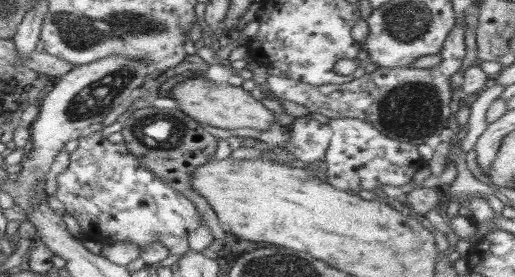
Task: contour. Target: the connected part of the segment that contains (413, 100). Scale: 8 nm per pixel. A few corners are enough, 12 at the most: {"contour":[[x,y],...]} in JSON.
{"contour":[[454,25],[433,68],[377,68],[313,86],[282,75],[275,97],[355,117],[419,146],[449,123],[465,56]]}

